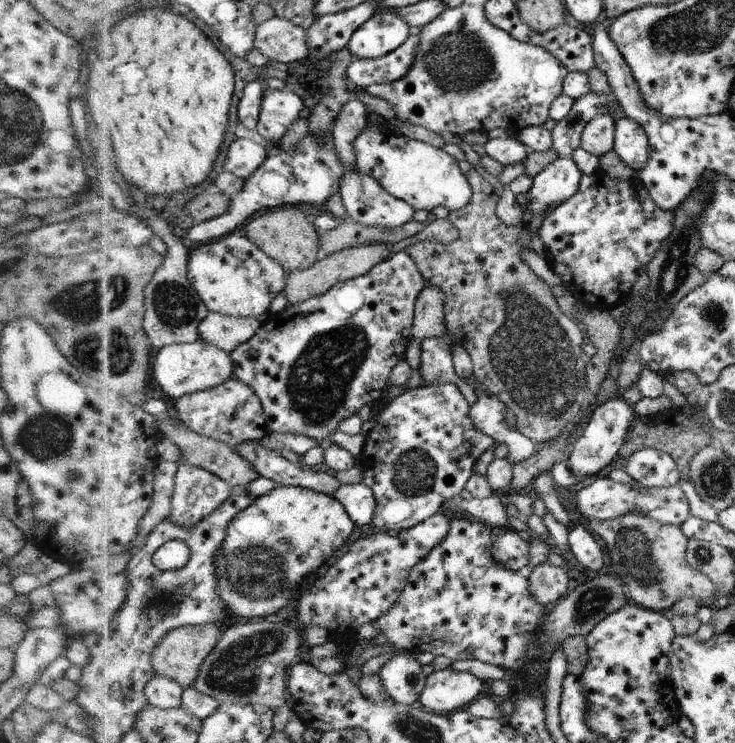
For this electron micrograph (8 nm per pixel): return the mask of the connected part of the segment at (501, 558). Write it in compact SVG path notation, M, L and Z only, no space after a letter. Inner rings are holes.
M508 529L492 540L492 554L500 566L520 570L529 562L528 542L518 532Z

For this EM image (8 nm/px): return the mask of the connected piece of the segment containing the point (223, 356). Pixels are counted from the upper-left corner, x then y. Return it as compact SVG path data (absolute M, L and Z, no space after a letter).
M202 338L195 343L174 344L160 349L153 358L153 372L163 391L172 399L216 388L235 378L236 363L231 353Z

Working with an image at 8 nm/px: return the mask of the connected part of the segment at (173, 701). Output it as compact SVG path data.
M157 673L146 686L146 694L151 704L160 708L180 708L187 689L174 678Z

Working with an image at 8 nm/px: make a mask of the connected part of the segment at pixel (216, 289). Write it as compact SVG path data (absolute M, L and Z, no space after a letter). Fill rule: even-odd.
M243 231L194 246L188 262L189 277L211 311L235 317L257 317L269 314L276 296L286 292L291 270L268 256L259 244Z

